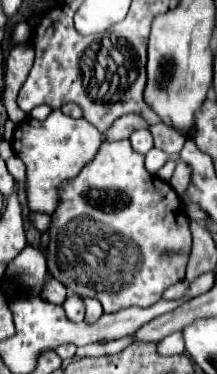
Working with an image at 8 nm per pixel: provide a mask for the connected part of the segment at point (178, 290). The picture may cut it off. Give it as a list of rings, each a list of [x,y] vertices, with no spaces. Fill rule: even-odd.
[[[179,281],[179,283],[171,285],[171,287],[163,293],[163,299],[179,299],[179,297],[185,295],[187,287],[189,287],[189,281]]]

